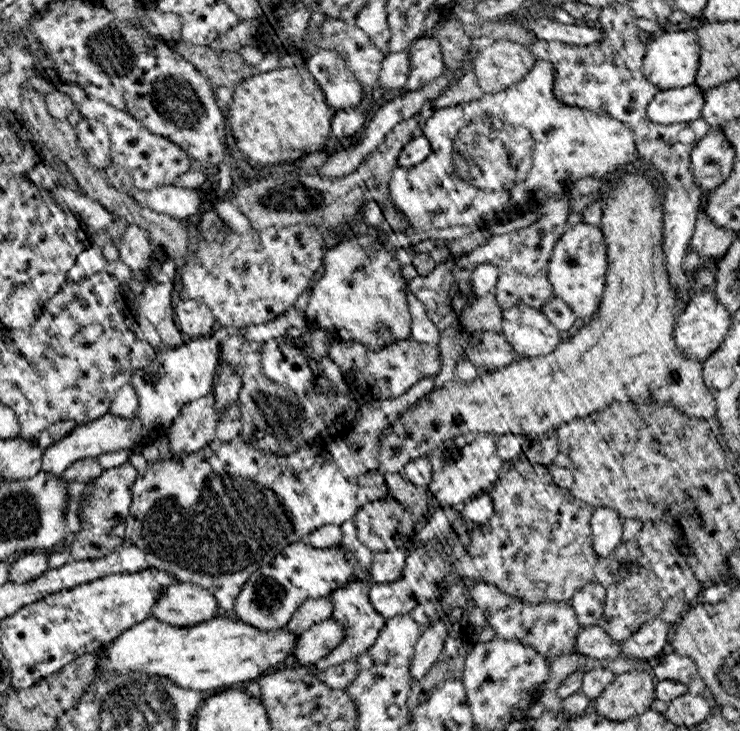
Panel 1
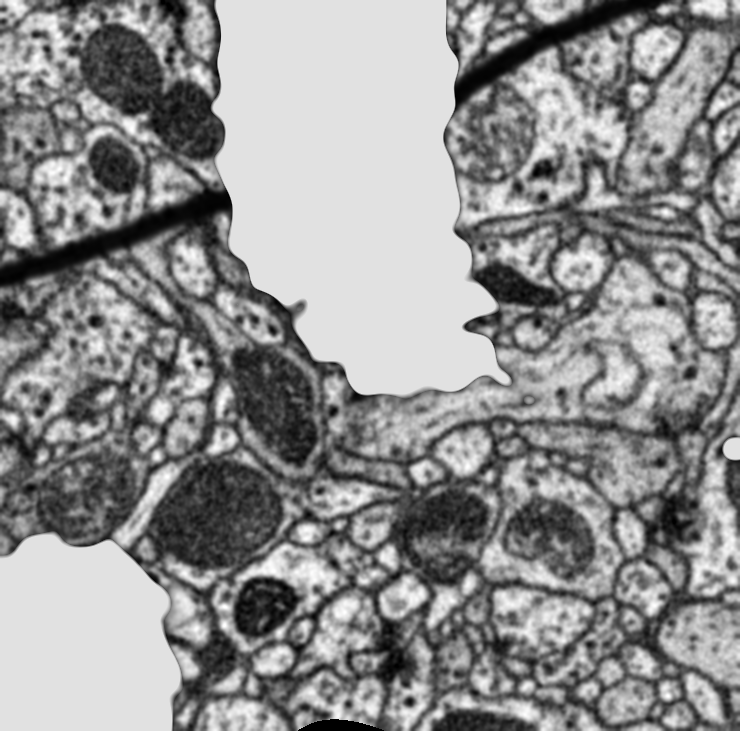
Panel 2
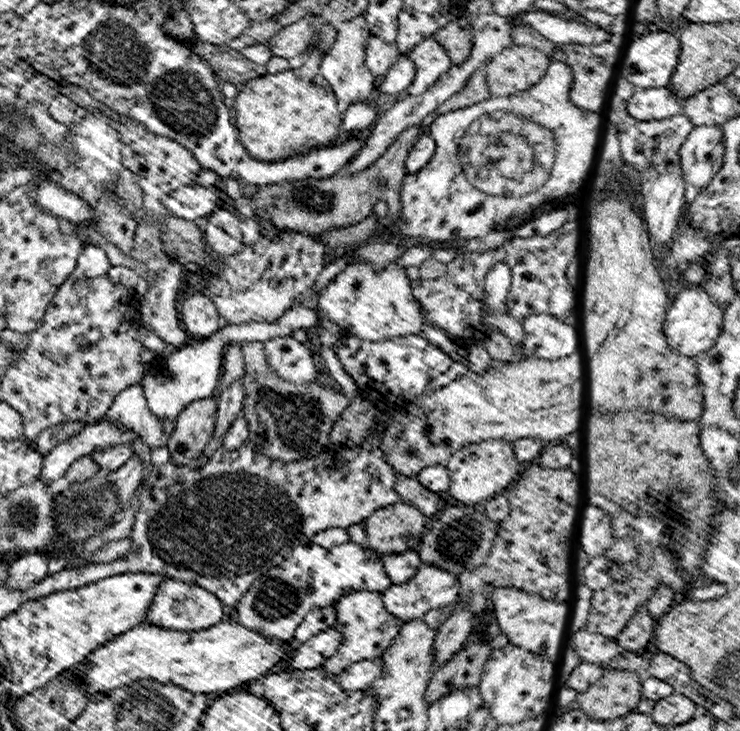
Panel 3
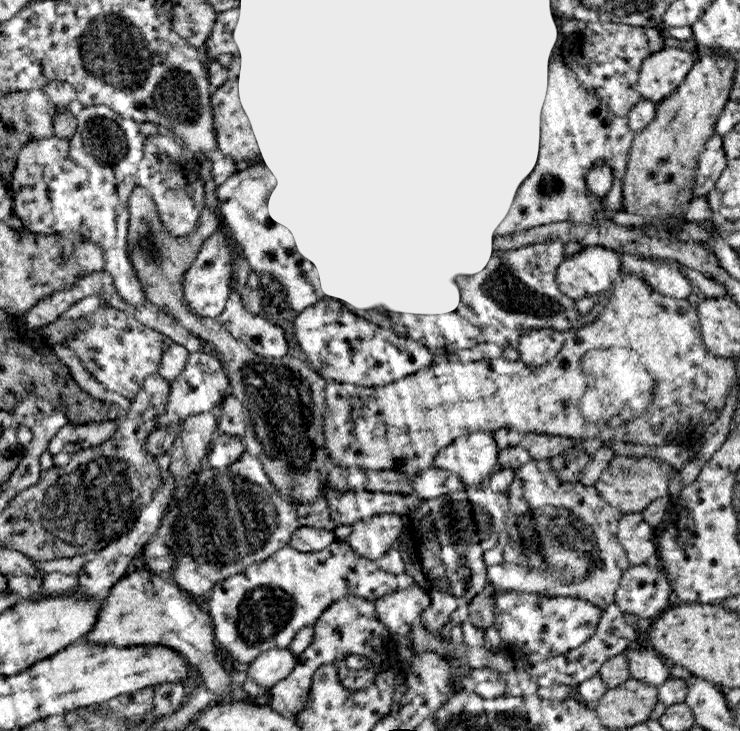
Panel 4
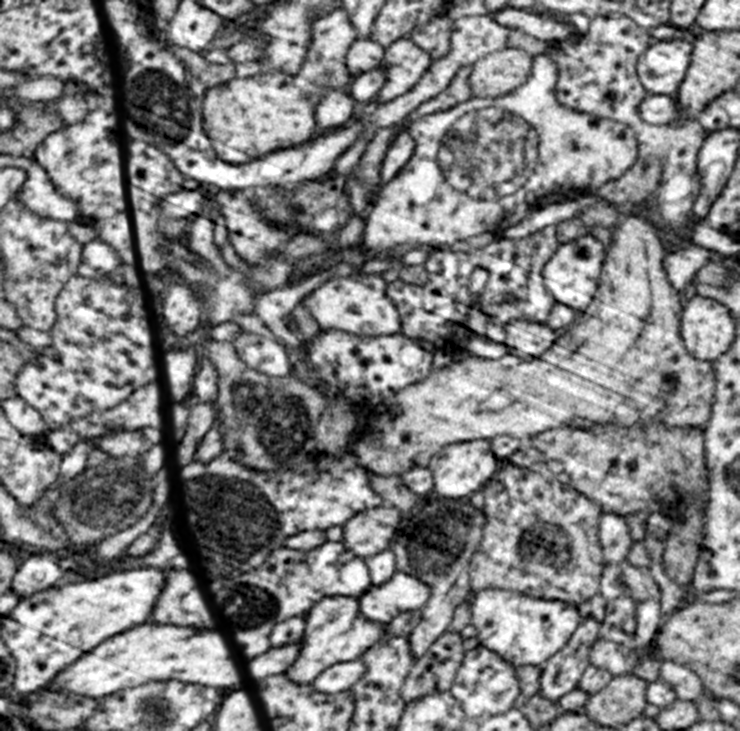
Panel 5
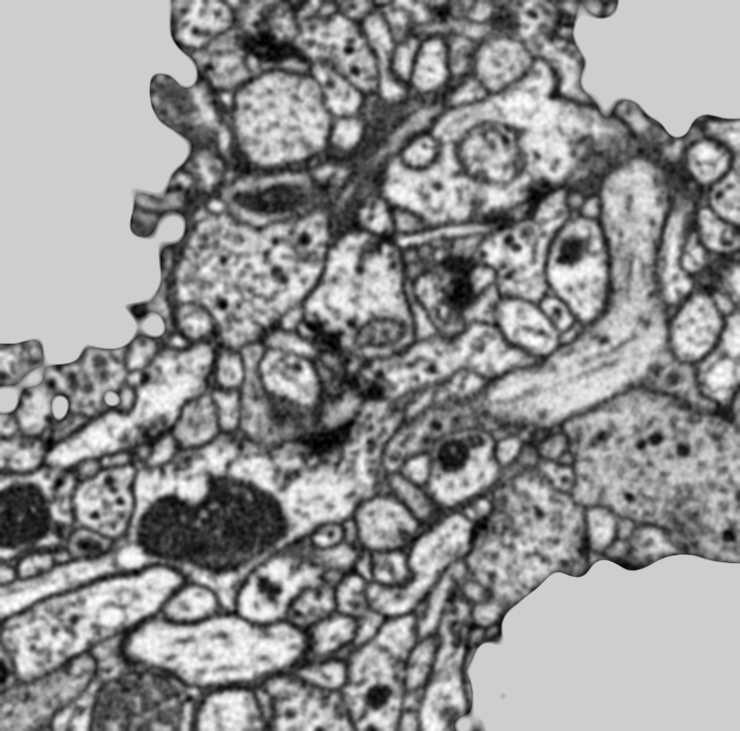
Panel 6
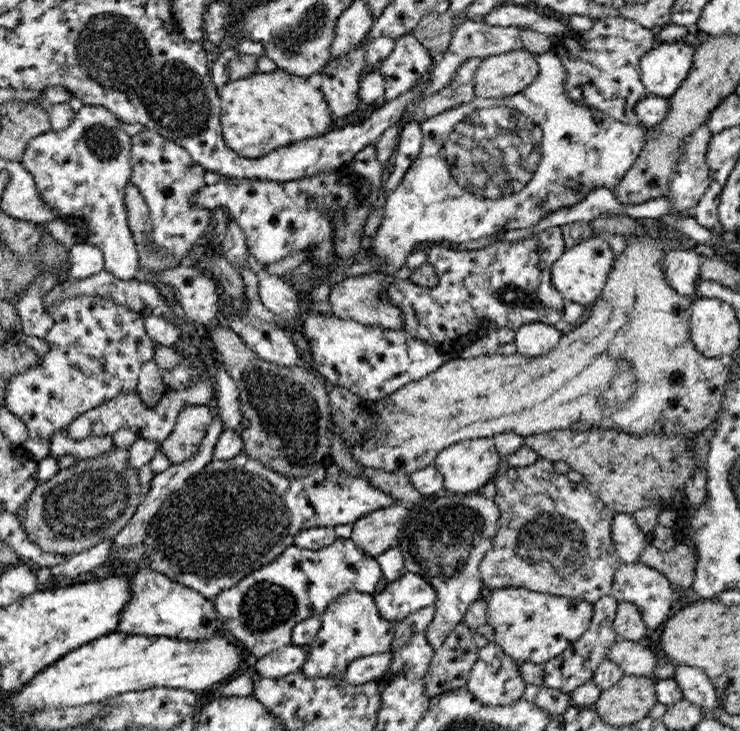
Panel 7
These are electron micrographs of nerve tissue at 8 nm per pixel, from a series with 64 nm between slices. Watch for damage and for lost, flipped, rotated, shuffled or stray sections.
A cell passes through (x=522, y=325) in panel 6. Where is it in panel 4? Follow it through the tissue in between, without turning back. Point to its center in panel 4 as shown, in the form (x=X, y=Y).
(x=536, y=348)

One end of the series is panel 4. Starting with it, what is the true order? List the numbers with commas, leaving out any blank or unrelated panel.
4, 2, 7, 5, 3, 1, 6

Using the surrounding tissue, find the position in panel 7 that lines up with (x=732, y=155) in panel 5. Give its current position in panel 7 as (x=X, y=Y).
(x=735, y=154)

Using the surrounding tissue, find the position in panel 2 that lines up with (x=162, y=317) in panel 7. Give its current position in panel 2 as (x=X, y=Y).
(x=152, y=295)

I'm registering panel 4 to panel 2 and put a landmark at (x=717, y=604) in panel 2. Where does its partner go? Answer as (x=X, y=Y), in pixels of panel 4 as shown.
(x=718, y=606)

